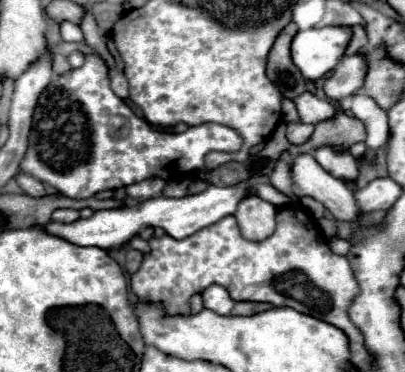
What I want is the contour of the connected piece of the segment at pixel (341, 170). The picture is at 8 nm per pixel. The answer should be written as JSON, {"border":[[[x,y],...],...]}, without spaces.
{"border":[[[322,147],[312,151],[312,157],[326,169],[330,175],[338,177],[340,181],[356,181],[358,179],[358,163],[350,153],[336,153],[330,147]]]}

